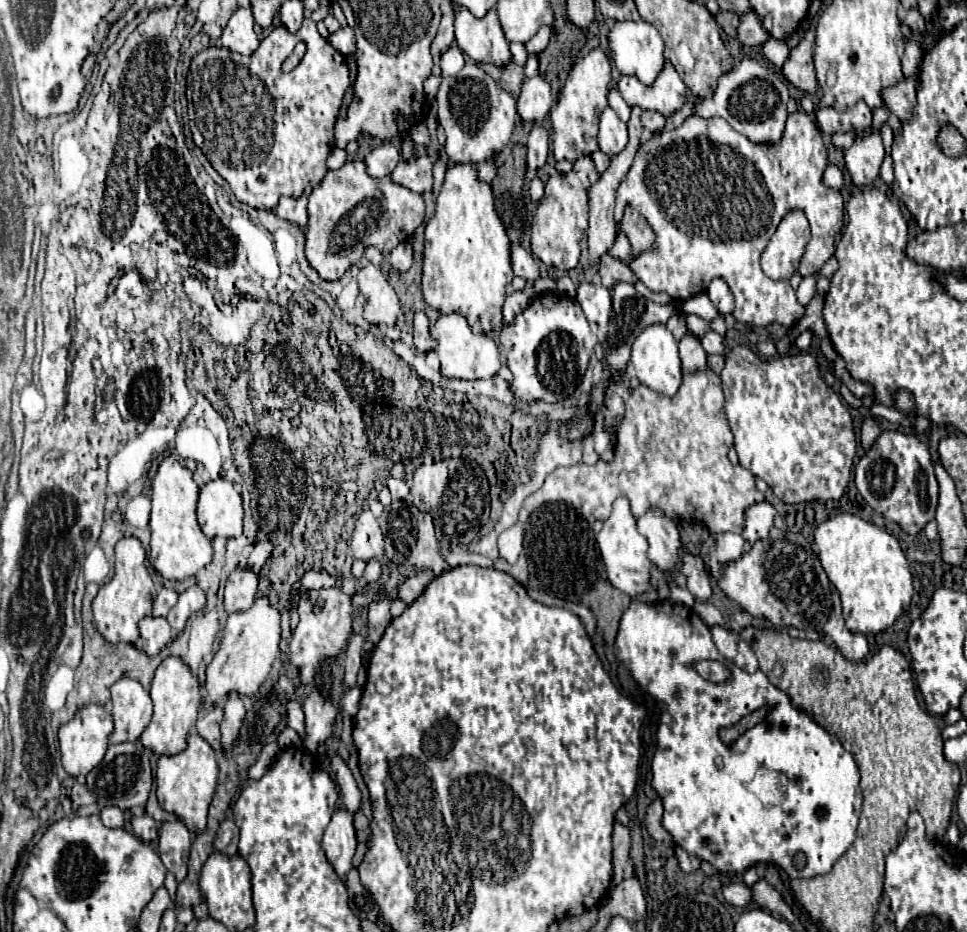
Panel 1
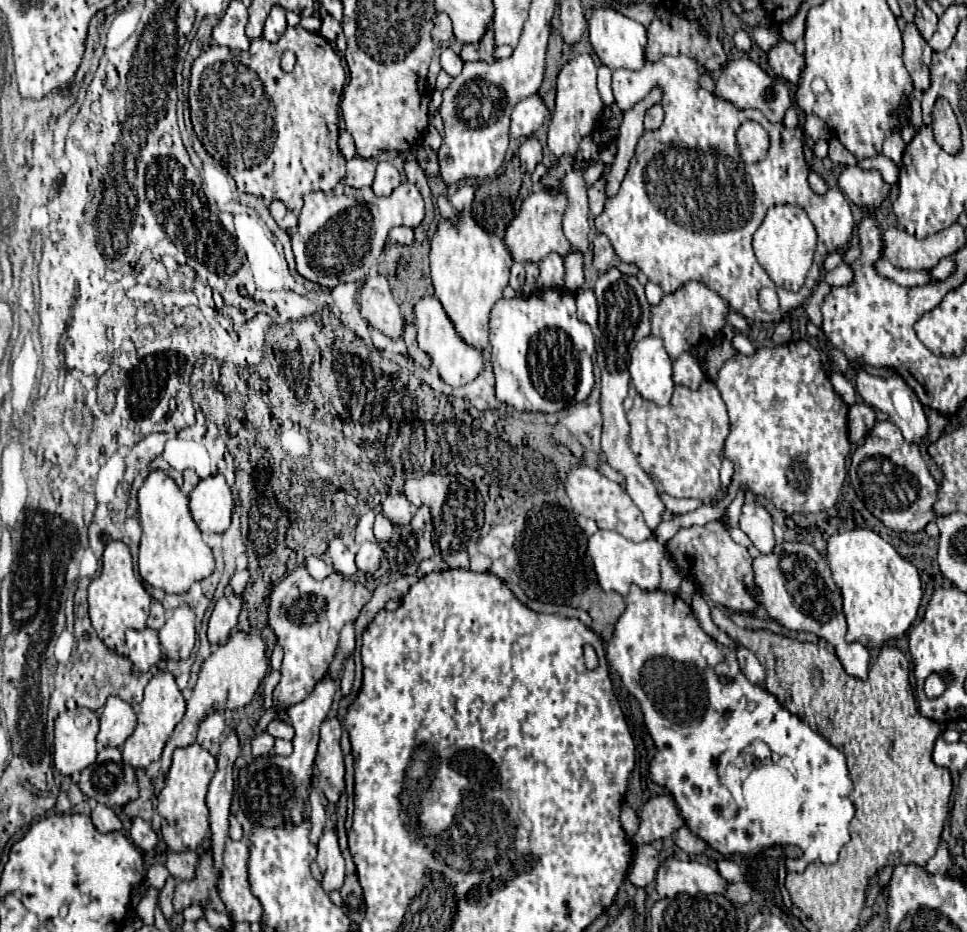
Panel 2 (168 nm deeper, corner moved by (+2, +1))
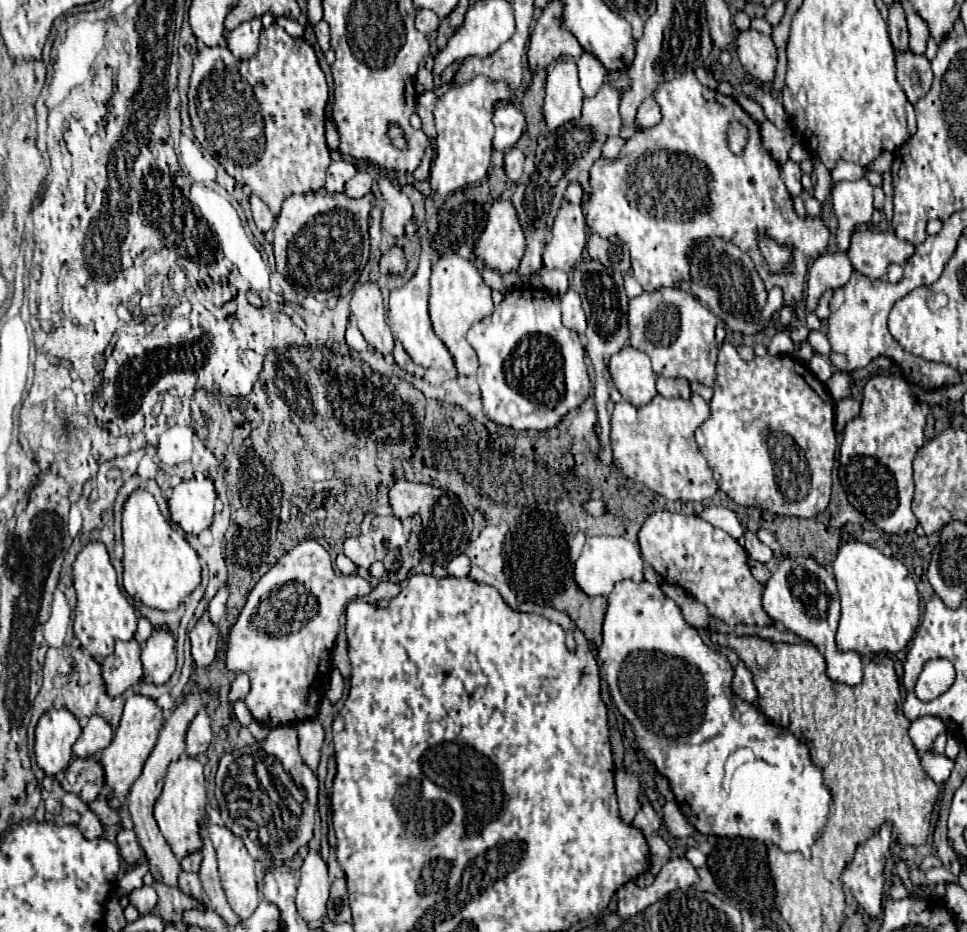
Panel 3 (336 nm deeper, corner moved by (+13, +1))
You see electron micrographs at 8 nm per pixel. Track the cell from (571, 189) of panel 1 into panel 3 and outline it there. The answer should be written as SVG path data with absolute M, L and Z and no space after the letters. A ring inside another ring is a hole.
M494 200L488 216L486 226L480 234L476 256L492 270L500 274L516 272L522 252L526 246L526 238L522 236L522 226L514 216L512 202Z

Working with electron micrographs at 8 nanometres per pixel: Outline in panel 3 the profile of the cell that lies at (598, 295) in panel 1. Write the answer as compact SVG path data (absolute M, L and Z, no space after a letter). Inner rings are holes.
M568 290L562 298L562 322L566 324L566 328L576 330L582 343L586 343L585 330L587 328L586 315L582 310L582 302L580 296L574 290Z

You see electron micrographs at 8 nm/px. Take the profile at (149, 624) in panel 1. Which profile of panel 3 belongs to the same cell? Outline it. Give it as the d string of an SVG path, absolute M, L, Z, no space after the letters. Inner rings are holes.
M136 640L116 644L114 652L104 660L102 680L110 698L124 694L142 680L140 644Z

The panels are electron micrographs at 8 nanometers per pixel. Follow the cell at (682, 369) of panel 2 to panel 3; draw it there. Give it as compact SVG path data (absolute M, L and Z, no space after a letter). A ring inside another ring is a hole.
M656 378L656 390L664 398L690 398L690 386L684 380L670 380L670 378Z

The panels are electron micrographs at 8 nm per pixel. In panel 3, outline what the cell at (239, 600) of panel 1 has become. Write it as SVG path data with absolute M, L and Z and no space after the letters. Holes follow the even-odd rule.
M202 616L194 630L190 630L190 646L192 646L192 660L194 666L204 668L208 666L216 656L216 644L218 644L218 628L210 622L208 616Z

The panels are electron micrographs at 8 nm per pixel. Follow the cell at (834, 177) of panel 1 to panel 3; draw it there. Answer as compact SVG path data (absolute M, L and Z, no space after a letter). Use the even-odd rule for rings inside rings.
M788 160L786 164L780 166L780 170L782 170L782 180L784 180L784 184L786 184L786 190L792 194L793 198L799 196L802 192L802 171L800 166L798 166L796 162Z

